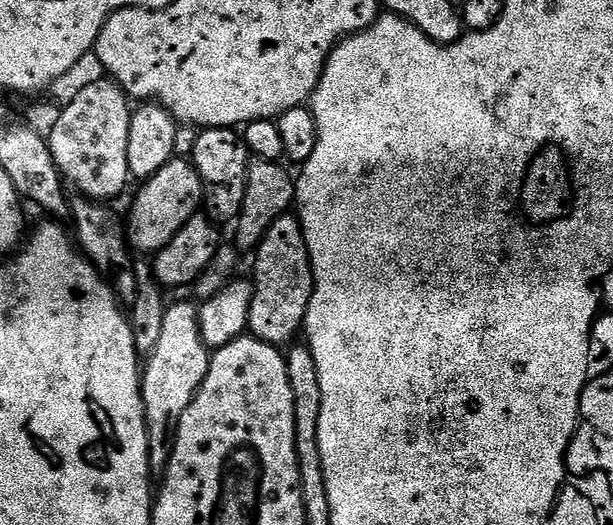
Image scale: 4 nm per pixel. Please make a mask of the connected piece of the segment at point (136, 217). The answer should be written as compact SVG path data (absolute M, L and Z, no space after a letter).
M173 156L152 177L143 182L132 201L132 210L126 213L126 232L129 246L133 250L141 249L144 253L155 255L160 252L186 222L201 212L204 200L204 184L191 160Z

